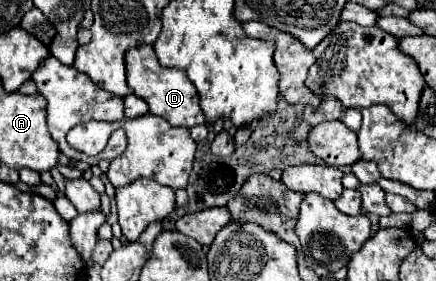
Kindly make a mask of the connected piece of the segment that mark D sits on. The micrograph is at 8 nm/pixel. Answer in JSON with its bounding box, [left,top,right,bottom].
[126,44,206,128]

